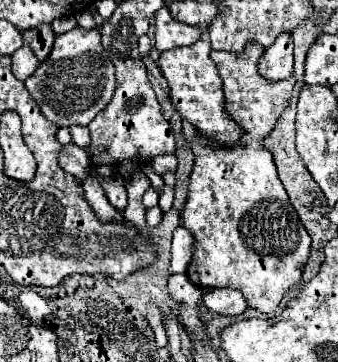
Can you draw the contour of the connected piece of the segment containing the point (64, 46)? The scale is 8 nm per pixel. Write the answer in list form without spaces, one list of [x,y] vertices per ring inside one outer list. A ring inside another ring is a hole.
[[[73,16],[57,18],[51,22],[51,26],[53,32],[59,36],[55,36],[55,44],[47,60],[43,60],[37,66],[37,70],[25,80],[25,88],[37,102],[41,114],[49,118],[49,122],[53,122],[55,126],[59,128],[63,126],[69,128],[73,124],[87,126],[113,98],[115,66],[107,58],[97,30],[83,30],[81,26],[77,26],[77,20]]]

